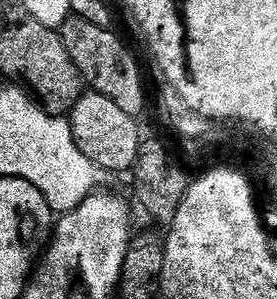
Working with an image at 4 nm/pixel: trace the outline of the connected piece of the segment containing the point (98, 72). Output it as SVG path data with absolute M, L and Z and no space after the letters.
M70 17L59 27L60 40L66 45L66 53L70 53L70 61L80 70L85 84L95 94L110 97L122 113L140 117L144 111L144 79L140 76L140 67L128 47L115 35L115 30L90 25L81 19Z

